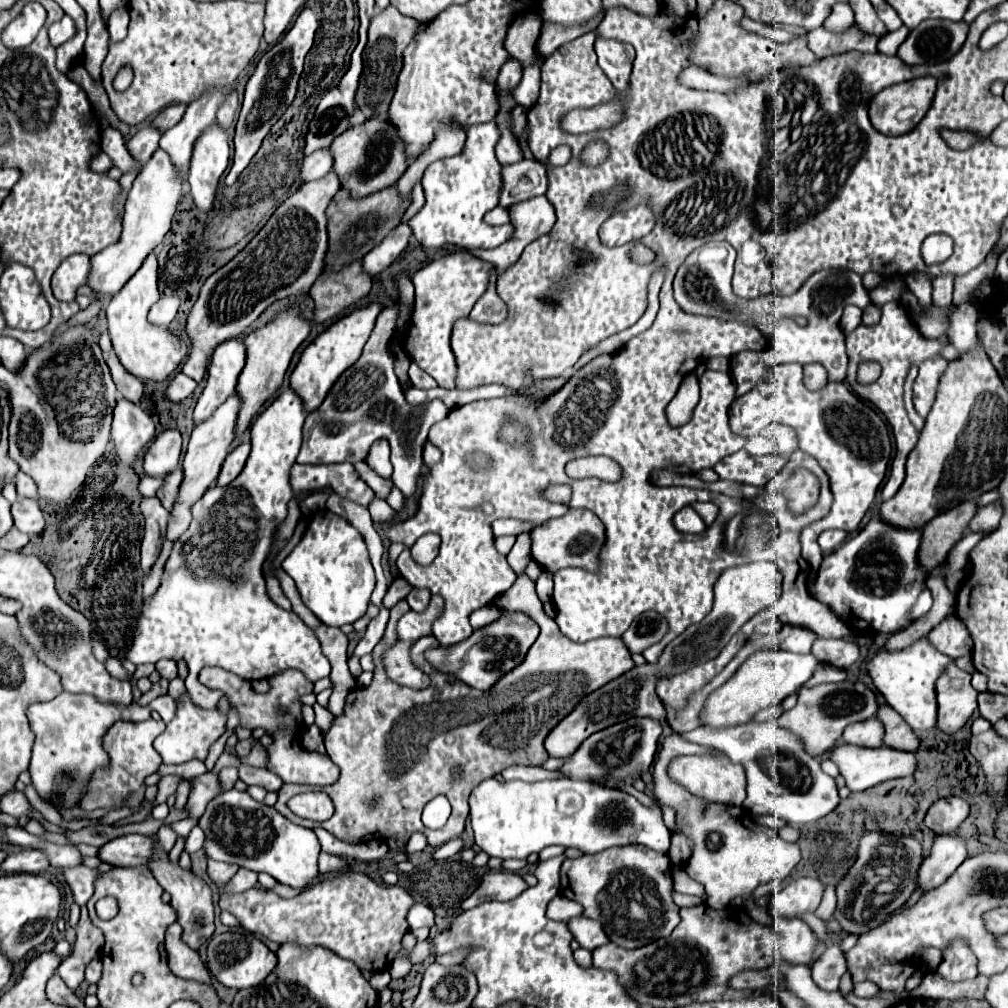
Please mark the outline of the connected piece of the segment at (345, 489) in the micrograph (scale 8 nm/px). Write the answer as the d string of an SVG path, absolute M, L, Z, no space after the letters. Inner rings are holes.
M296 463L290 473L290 487L296 495L330 487L340 497L346 497L362 507L368 507L370 501L374 499L374 491L358 477L358 473L350 463L334 463L334 465Z

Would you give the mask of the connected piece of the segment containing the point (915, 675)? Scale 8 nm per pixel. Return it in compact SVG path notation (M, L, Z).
M922 637L900 651L888 651L886 647L880 647L876 655L868 661L866 669L872 677L874 687L884 695L886 703L892 709L896 709L914 731L922 731L922 729L930 729L936 725L938 707L936 707L934 683L952 661L954 659L940 653L930 641Z

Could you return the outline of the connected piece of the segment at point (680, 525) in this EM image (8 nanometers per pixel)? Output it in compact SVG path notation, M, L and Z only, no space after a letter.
M684 507L674 515L674 525L678 531L684 533L702 533L706 529L702 517L692 509L692 507Z

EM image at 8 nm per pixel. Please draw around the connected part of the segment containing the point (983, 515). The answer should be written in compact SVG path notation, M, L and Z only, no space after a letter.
M998 501L990 503L986 507L980 507L976 511L976 515L970 519L968 531L972 531L972 533L990 533L998 527L1000 517L1002 517L1002 505Z

